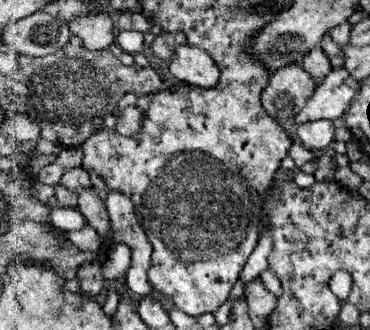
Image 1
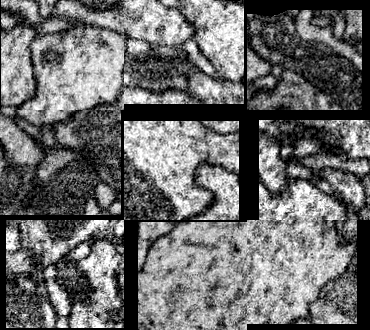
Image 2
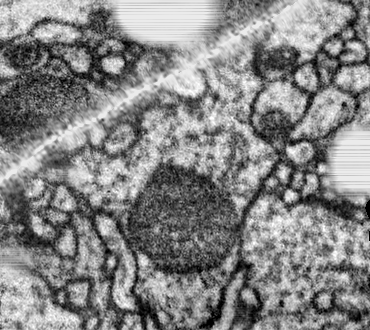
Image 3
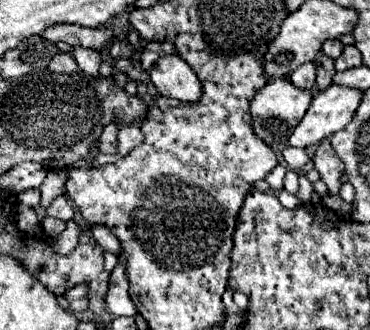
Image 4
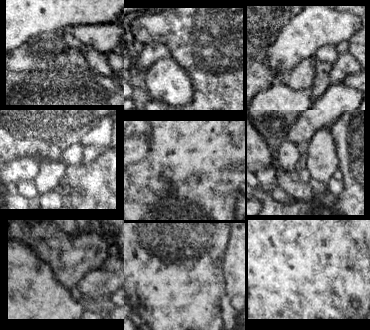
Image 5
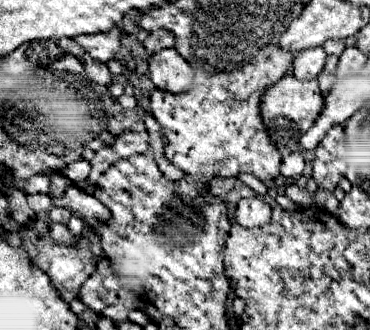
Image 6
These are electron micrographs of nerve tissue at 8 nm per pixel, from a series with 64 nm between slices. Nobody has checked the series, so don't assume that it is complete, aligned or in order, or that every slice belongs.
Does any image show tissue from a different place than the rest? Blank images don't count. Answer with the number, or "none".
2

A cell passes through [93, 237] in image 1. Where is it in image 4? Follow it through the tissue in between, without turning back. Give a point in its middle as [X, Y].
[66, 243]

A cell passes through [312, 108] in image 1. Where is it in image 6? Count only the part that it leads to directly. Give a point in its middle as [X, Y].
[346, 98]

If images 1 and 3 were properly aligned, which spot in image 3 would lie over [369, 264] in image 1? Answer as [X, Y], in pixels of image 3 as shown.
[353, 283]

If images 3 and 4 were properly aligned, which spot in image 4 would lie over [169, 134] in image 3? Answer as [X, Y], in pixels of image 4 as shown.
[164, 138]

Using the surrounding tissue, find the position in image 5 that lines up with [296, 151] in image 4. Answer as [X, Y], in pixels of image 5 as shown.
[289, 146]

